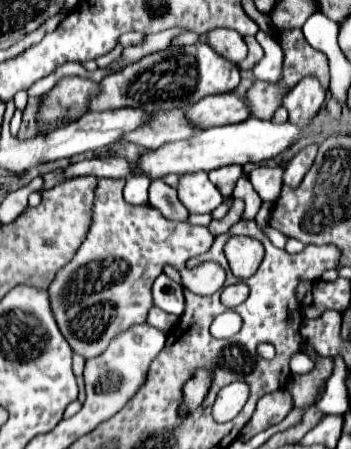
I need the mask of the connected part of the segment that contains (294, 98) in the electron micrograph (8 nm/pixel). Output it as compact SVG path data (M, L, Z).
M304 77L286 97L282 97L282 107L288 109L288 121L298 127L308 127L310 121L318 115L326 91L314 77Z

